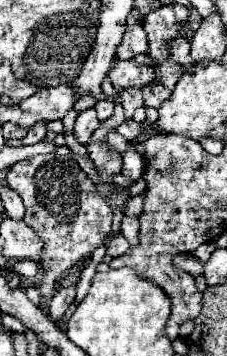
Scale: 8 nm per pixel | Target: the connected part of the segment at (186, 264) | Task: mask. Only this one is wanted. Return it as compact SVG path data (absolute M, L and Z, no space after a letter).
M179 254L177 258L173 258L173 264L175 264L177 268L193 274L193 276L197 276L197 274L201 272L201 262L195 260L195 258L191 258L191 256L187 256L187 254Z

